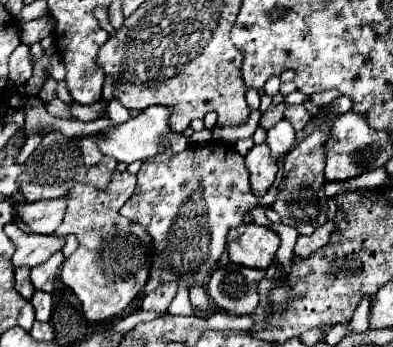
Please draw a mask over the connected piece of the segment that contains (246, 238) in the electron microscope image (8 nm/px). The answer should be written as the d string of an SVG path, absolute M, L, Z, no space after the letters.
M242 222L240 226L230 228L226 238L230 262L248 268L266 270L274 260L278 246L280 238L270 228L254 222Z

